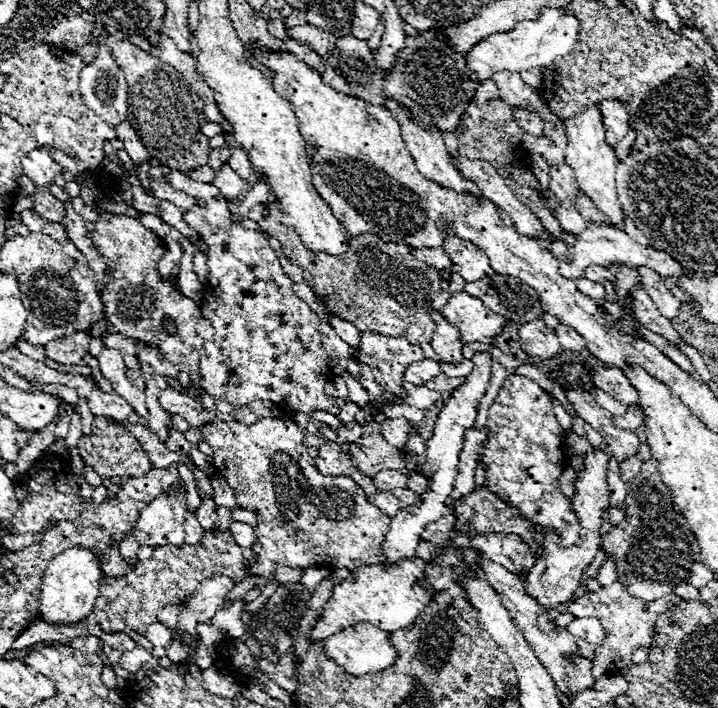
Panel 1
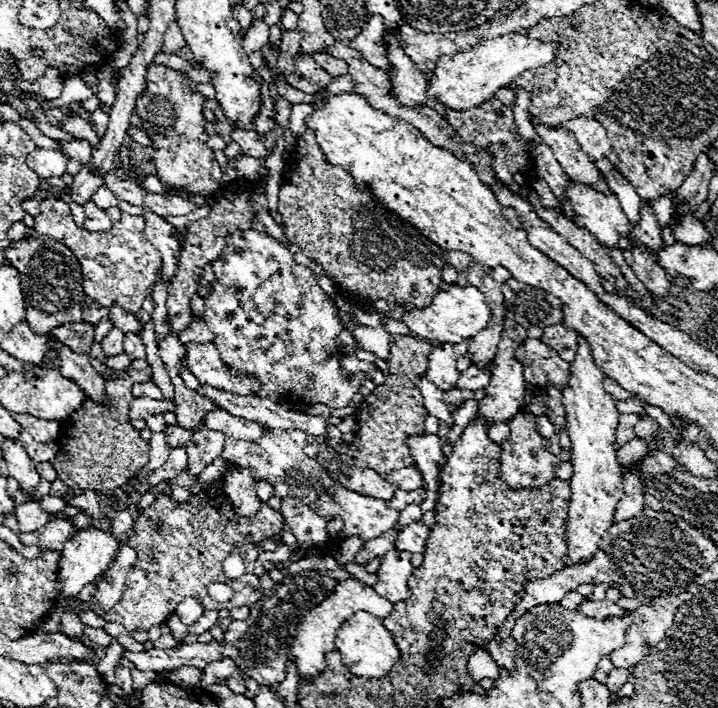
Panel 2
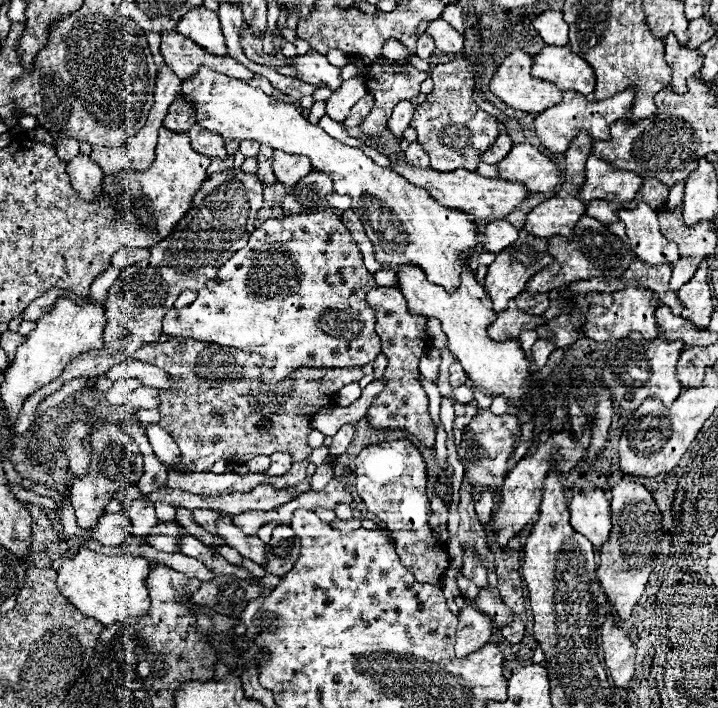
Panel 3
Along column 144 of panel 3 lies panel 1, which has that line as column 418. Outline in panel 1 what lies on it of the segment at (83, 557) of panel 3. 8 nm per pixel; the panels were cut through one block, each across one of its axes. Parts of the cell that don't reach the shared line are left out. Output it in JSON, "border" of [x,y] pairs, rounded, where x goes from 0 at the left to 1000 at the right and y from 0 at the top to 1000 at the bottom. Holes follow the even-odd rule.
{"border":[[[577,788],[554,794],[540,805],[532,797],[493,805],[487,816],[465,828],[462,842],[454,847],[440,884],[432,890],[432,907],[448,907],[451,901],[499,879],[515,879],[538,893],[565,887],[571,876],[577,876],[599,847],[599,833],[582,825],[591,808],[591,797],[591,791]]]}

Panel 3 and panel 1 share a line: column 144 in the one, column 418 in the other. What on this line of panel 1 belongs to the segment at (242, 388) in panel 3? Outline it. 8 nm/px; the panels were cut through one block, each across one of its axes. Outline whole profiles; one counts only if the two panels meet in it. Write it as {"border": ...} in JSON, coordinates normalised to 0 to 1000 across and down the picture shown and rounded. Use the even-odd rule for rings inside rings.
{"border":[[[521,469],[501,472],[499,503],[504,511],[532,525],[529,548],[552,562],[565,562],[565,554],[560,548],[565,517],[593,506],[582,486],[571,486],[560,475],[549,477],[549,475],[521,472]]]}

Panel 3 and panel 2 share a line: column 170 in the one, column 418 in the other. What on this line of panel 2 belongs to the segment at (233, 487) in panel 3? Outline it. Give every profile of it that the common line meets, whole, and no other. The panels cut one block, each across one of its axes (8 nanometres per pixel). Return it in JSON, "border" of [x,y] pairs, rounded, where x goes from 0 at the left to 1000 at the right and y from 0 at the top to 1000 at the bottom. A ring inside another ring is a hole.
{"border":[[[577,658],[557,661],[549,667],[540,667],[538,681],[557,692],[582,692],[582,689],[588,689],[588,669]]]}

